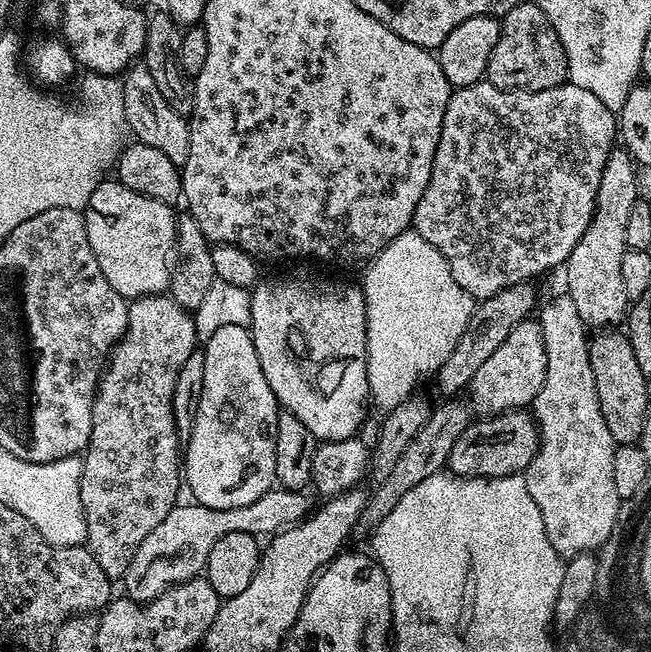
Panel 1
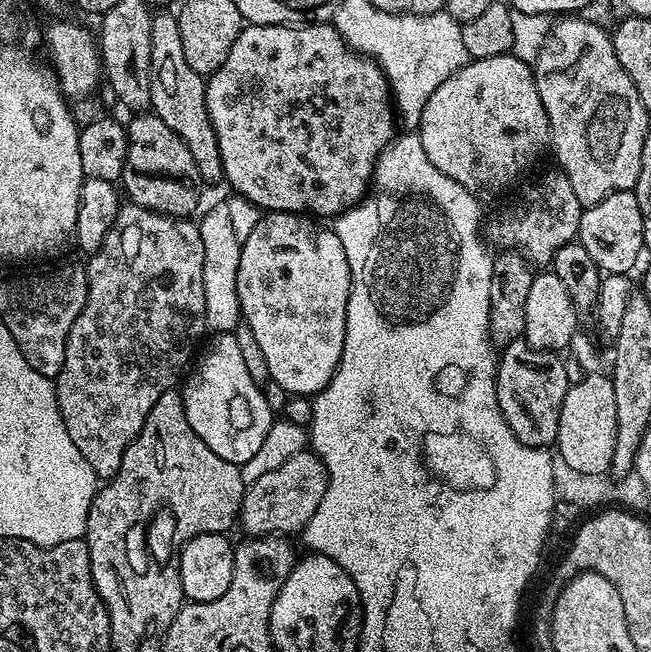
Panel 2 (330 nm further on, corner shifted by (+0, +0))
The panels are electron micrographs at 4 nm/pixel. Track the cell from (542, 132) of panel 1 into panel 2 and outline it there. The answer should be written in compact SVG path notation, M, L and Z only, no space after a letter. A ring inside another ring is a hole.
M562 170L555 171L530 185L524 197L514 201L509 208L500 208L489 216L487 213L482 232L489 245L497 244L496 248L500 250L515 249L533 265L548 266L562 246L577 239L582 205L578 202L578 194L570 187L568 175Z

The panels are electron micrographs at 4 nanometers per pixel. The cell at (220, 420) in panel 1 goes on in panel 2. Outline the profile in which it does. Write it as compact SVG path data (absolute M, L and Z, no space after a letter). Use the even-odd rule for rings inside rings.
M221 332L211 338L213 340L209 342L208 349L204 353L202 353L203 351L199 353L200 361L198 361L199 356L195 361L196 369L194 369L195 364L191 369L192 377L190 377L191 372L187 377L188 385L186 385L186 380L182 388L186 418L190 422L190 426L194 426L194 434L198 434L198 438L202 438L202 442L206 442L206 446L210 446L210 450L214 450L214 454L218 454L218 458L242 465L250 462L250 458L254 458L254 454L258 454L262 442L266 439L266 430L270 430L274 414L266 402L263 387L256 384L254 378L250 378L250 374L246 370L246 362L242 359L242 349L238 346L236 335L230 332Z

